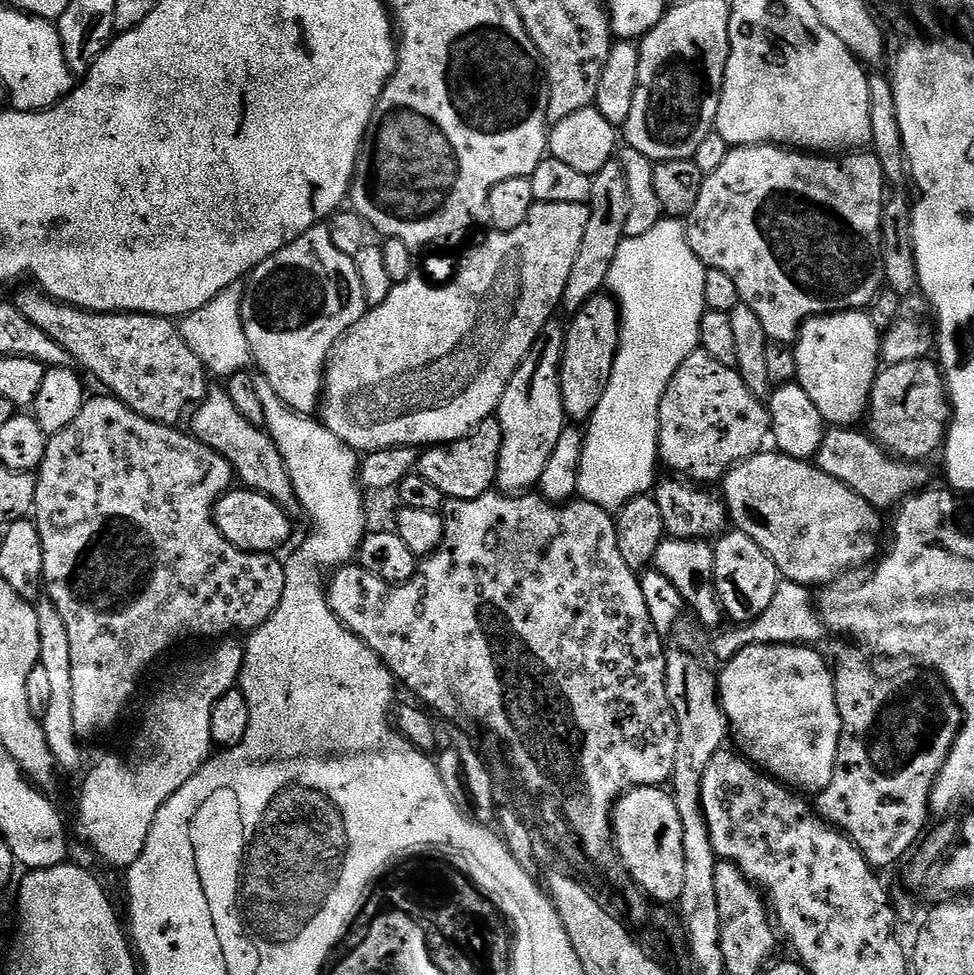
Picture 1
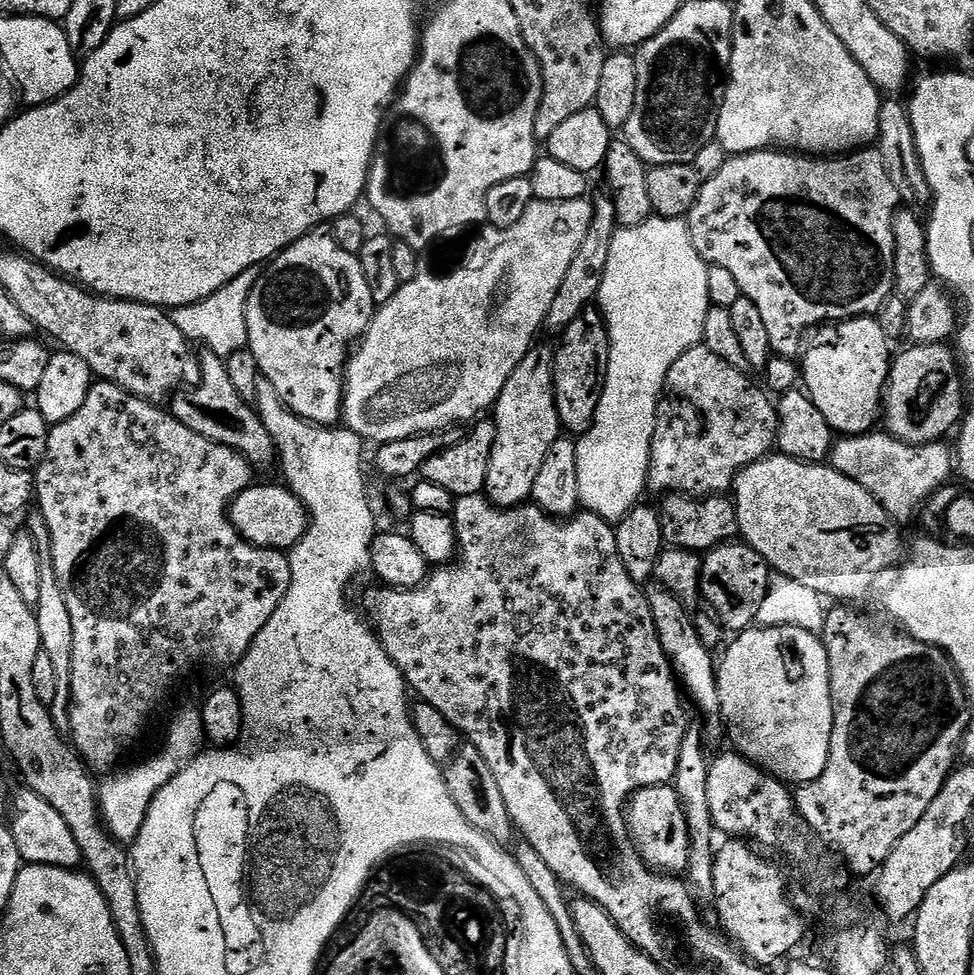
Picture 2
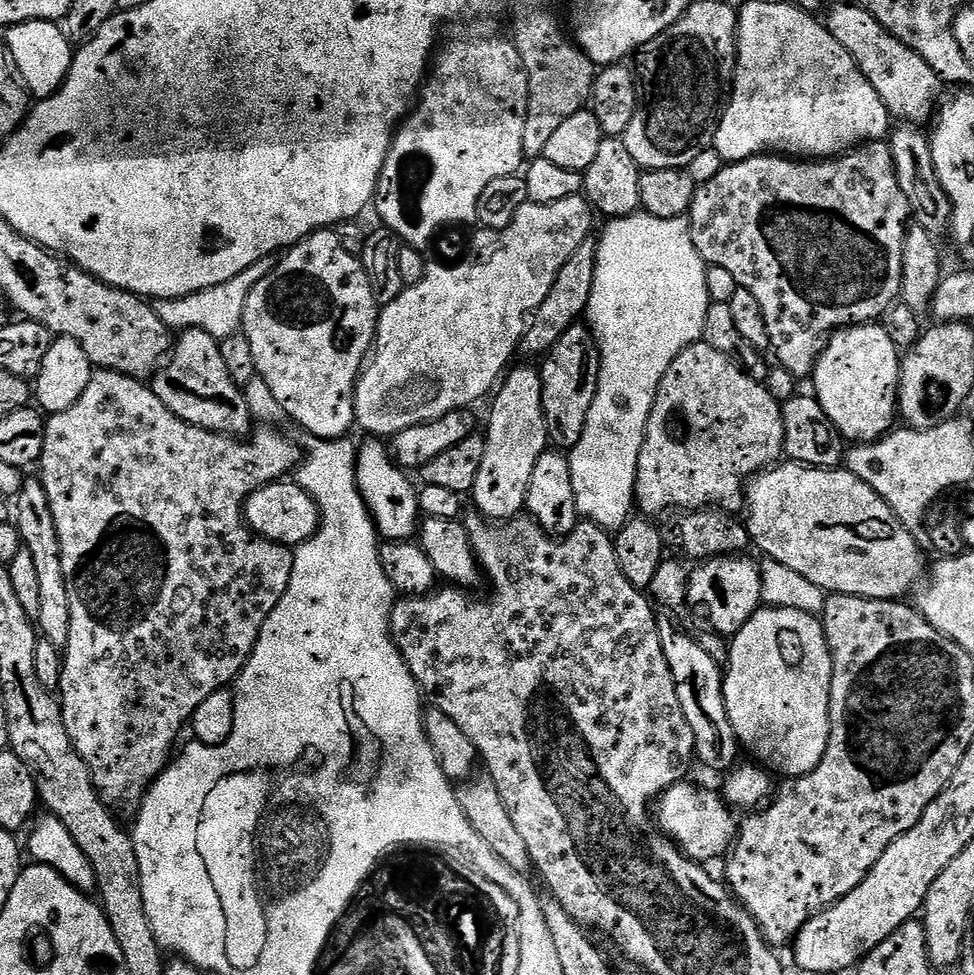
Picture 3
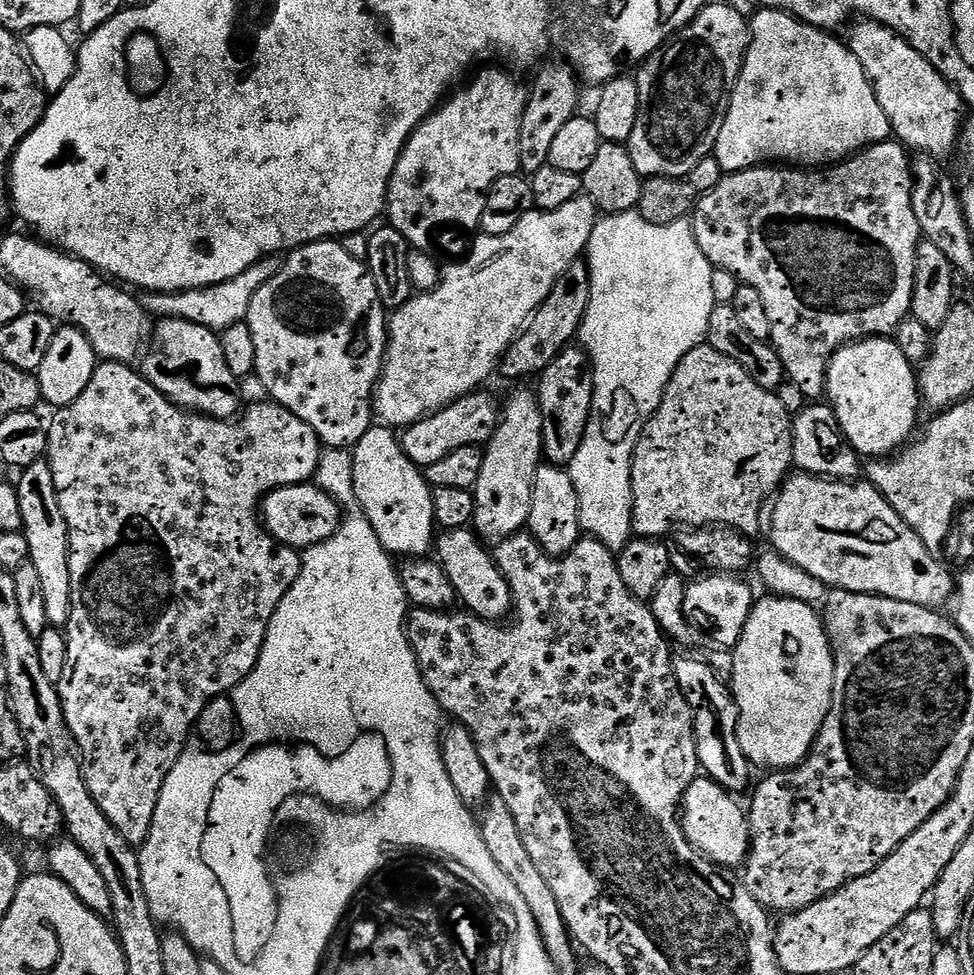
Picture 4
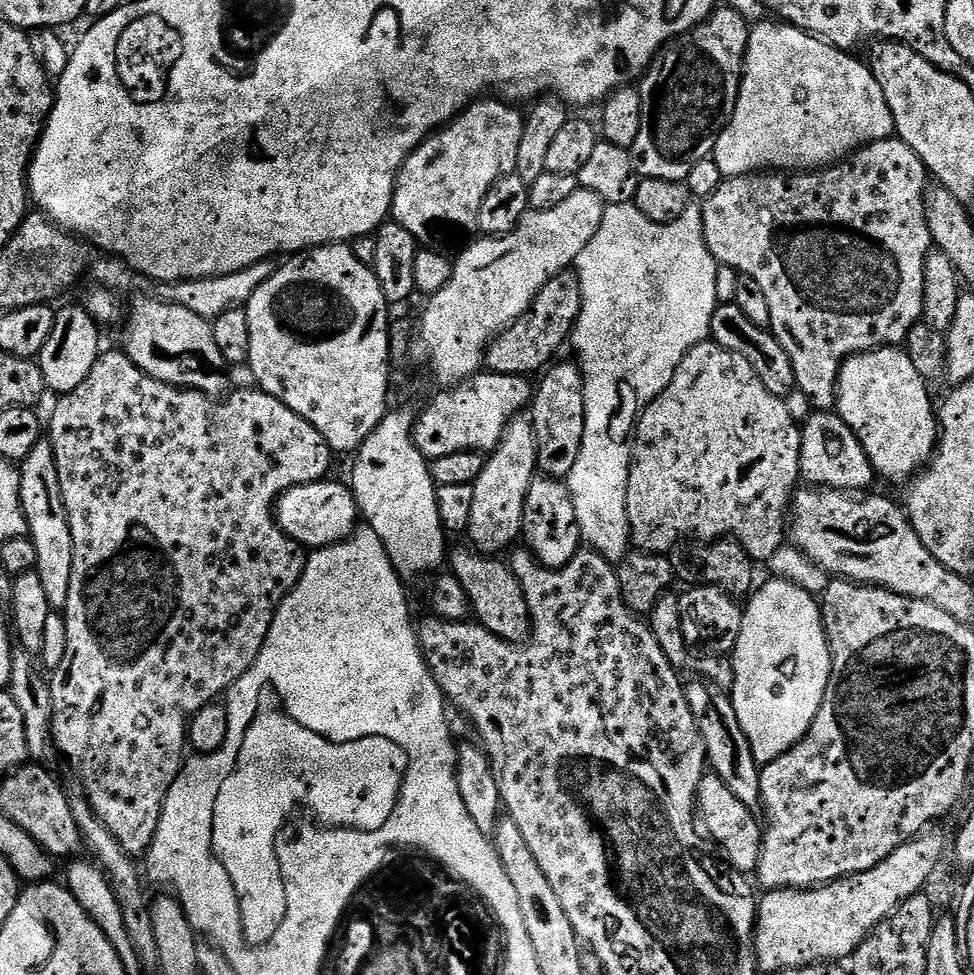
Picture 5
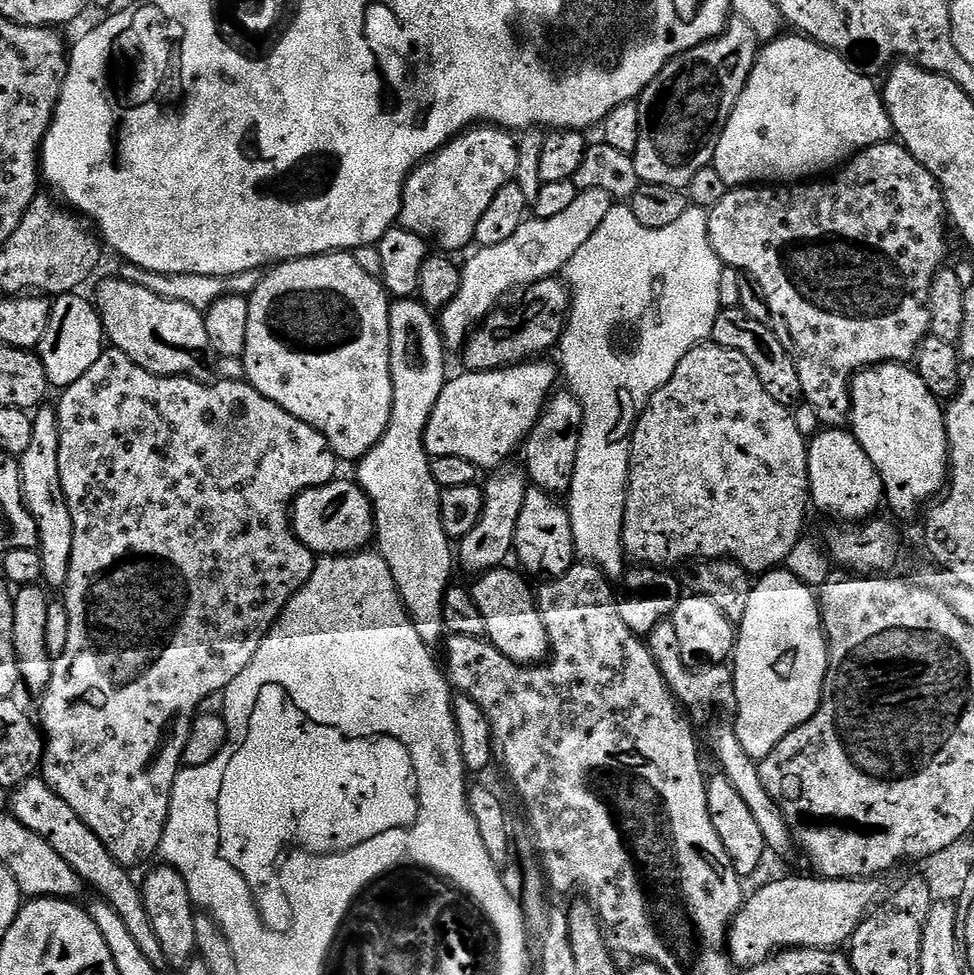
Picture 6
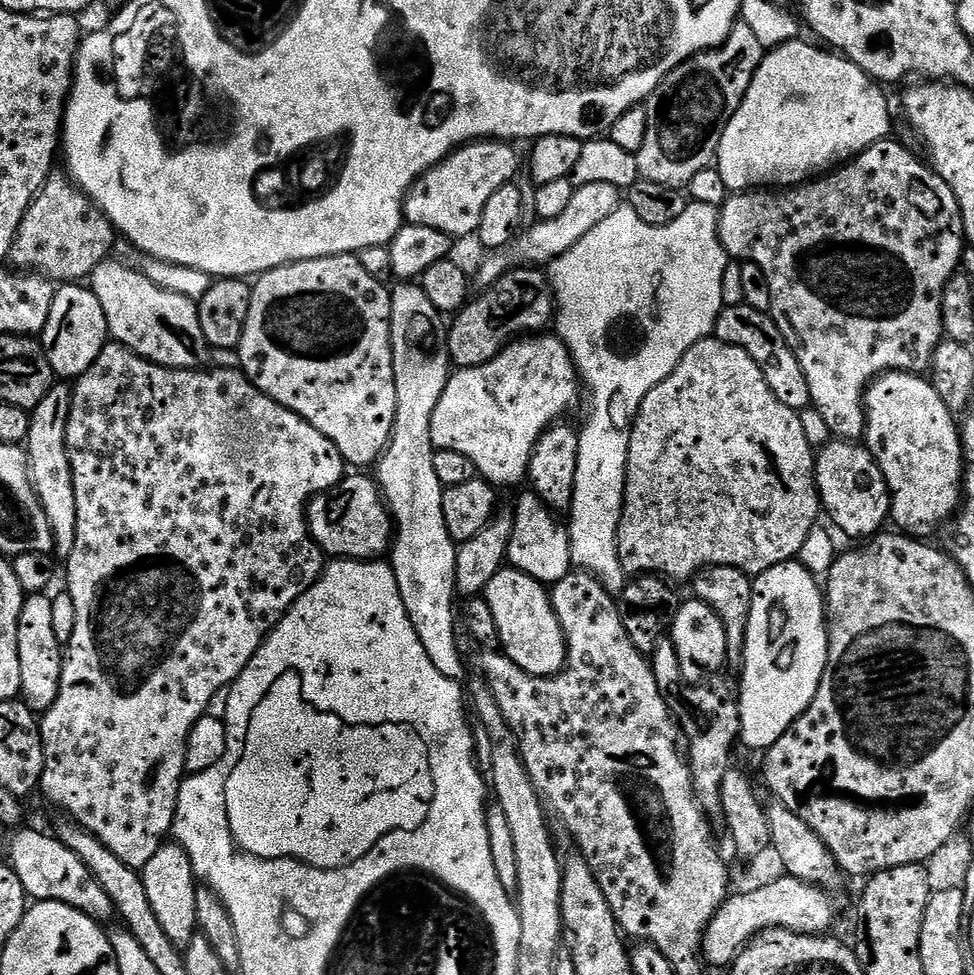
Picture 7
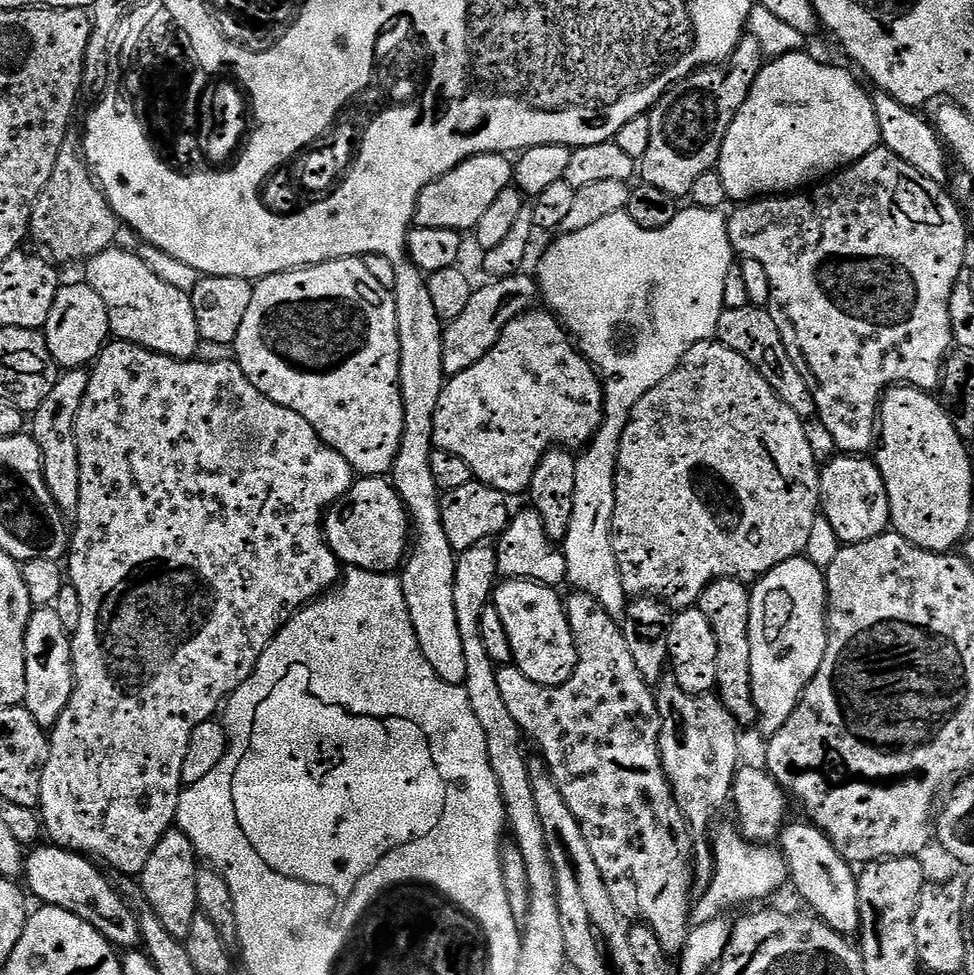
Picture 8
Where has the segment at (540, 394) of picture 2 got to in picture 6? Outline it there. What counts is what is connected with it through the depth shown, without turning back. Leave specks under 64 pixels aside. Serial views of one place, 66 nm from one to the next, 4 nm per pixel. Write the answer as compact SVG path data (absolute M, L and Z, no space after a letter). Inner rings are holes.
M505 466L491 473L488 481L483 481L484 505L480 511L480 521L466 538L458 541L458 564L471 574L483 574L492 568L499 568L507 556L514 552L514 530L518 530L518 514L522 512L522 498L526 498L530 481L523 467Z

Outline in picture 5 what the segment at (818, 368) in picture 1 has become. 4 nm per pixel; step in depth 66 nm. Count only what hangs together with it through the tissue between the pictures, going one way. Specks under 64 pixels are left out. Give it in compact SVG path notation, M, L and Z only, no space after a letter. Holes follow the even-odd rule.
M900 346L859 352L841 366L836 379L835 411L862 442L862 450L866 450L866 458L870 458L872 471L879 479L881 476L903 483L927 465L936 452L936 441L940 439L938 408L932 405L928 388L929 381L914 370L914 362Z

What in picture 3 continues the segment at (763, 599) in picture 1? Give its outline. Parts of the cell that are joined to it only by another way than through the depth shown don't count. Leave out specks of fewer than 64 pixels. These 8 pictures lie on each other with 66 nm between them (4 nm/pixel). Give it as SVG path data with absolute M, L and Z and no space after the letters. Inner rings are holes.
M744 554L717 556L693 567L688 577L689 605L693 609L701 608L708 615L713 630L721 632L725 638L737 636L742 626L746 626L746 622L750 622L752 615L762 607L760 564L748 558Z

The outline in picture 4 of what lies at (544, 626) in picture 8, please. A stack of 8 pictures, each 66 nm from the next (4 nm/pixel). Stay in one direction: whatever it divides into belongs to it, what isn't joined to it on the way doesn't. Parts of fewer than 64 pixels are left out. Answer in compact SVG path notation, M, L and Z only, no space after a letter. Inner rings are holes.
M471 527L444 530L439 533L435 541L434 556L446 570L450 582L454 582L456 599L467 611L482 620L504 622L509 619L514 608L510 586L500 573L500 567L496 565L493 553L489 549L487 552L483 547L487 548Z

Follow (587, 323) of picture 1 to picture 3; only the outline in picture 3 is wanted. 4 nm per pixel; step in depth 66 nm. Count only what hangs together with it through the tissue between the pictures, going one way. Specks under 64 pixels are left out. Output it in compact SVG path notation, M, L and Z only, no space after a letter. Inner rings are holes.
M577 322L558 338L558 342L539 365L544 382L542 404L548 418L548 438L557 449L570 450L582 438L590 408L598 390L600 346L587 323Z

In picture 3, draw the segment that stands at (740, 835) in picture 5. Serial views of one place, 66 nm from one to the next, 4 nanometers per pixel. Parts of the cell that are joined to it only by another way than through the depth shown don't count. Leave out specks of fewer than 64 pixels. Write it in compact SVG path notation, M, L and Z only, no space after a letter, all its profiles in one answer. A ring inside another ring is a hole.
M689 782L675 784L662 793L654 808L654 820L659 831L663 832L685 856L697 862L716 860L720 855L727 853L733 847L738 835L738 820L735 820L733 809L726 803L725 797L716 792L707 792L704 788L695 788Z

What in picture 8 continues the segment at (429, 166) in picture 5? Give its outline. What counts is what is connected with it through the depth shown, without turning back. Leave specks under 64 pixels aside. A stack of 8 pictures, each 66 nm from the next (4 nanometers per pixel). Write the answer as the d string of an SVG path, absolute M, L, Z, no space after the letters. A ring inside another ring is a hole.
M499 152L490 154L478 154L466 158L454 170L442 174L422 194L416 203L416 218L414 221L417 228L429 228L430 230L454 230L461 234L475 229L485 210L492 205L514 180L514 164L507 155Z

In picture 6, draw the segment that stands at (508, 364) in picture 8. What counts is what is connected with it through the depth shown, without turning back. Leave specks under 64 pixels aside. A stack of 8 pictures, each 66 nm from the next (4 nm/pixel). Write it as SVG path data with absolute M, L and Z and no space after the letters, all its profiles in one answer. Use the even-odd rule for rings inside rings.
M533 358L524 361L523 364L511 364L509 368L499 368L498 370L490 370L489 372L469 372L464 370L461 371L461 376L456 376L453 380L451 377L451 379L445 383L442 394L438 394L438 402L434 402L434 410L430 414L430 422L424 431L424 445L426 446L429 457L453 456L454 458L466 458L466 462L474 462L474 466L478 470L484 470L484 468L488 468L487 470L495 470L505 467L505 465L511 461L508 459L510 459L515 452L517 455L518 449L531 434L533 426L538 422L540 413L544 411L544 405L548 397L552 395L554 389L557 387L556 376L558 380L558 368L553 361L552 364L548 361L548 358Z

